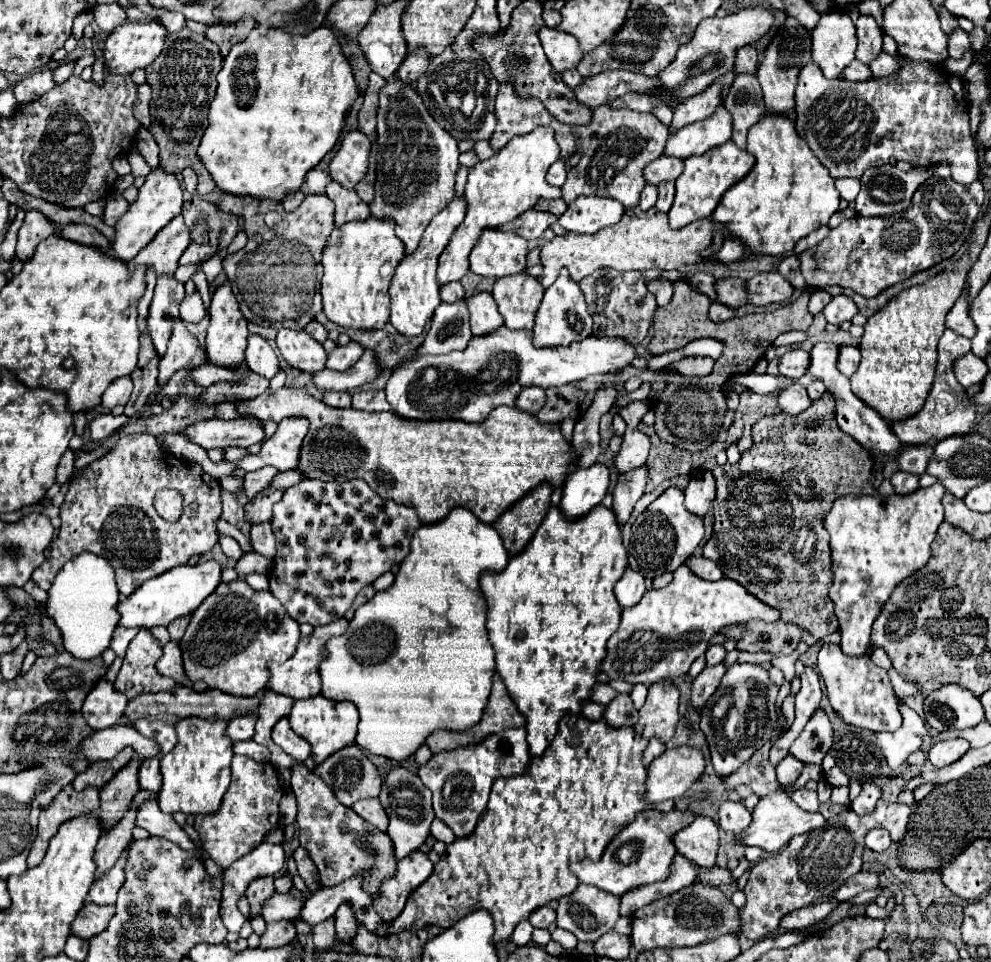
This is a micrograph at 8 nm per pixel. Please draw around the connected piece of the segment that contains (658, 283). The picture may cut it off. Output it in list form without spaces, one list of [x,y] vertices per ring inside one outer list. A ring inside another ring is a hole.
[[[657,278],[657,280],[649,282],[647,286],[649,286],[649,292],[655,296],[657,306],[667,306],[671,302],[671,296],[673,296],[673,282],[671,280]]]

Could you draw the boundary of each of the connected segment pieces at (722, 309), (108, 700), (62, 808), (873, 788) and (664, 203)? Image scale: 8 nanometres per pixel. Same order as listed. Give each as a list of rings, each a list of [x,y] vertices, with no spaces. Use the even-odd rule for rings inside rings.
[[[715,302],[715,304],[711,304],[711,308],[709,308],[709,316],[711,316],[711,320],[715,320],[715,322],[725,322],[725,320],[731,320],[731,318],[735,316],[735,310],[729,308],[729,306],[723,306],[723,304],[719,304],[719,302]]]
[[[99,680],[99,684],[95,684],[83,702],[83,718],[93,730],[103,730],[119,724],[125,708],[127,698],[119,696],[111,682]]]
[[[67,788],[67,792],[61,792],[53,800],[53,804],[45,808],[39,816],[39,834],[29,852],[29,868],[37,866],[43,860],[49,840],[57,834],[63,822],[79,816],[97,816],[97,812],[99,812],[97,788],[87,788],[87,792],[75,792],[73,788]]]
[[[865,782],[861,794],[851,802],[851,808],[853,808],[859,816],[869,814],[869,812],[875,808],[875,804],[877,804],[879,798],[881,798],[881,788],[879,788],[877,784],[873,784],[873,782]]]
[[[661,182],[659,184],[659,200],[657,200],[655,208],[659,212],[669,212],[669,208],[673,204],[673,196],[675,196],[675,182]]]

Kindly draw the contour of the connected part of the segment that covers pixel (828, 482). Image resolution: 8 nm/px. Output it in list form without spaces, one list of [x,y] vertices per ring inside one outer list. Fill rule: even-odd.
[[[827,394],[799,416],[781,412],[761,418],[761,422],[753,426],[753,446],[741,454],[739,462],[713,468],[717,482],[717,498],[713,504],[715,526],[711,540],[705,544],[703,556],[719,564],[727,578],[737,580],[753,596],[773,608],[779,608],[783,620],[801,624],[801,628],[811,632],[817,640],[833,634],[837,630],[837,616],[833,614],[833,606],[827,596],[833,574],[829,536],[823,520],[839,496],[875,494],[871,468],[871,456],[865,448],[851,440],[851,436],[841,432],[835,424],[835,400]],[[815,418],[825,418],[825,424],[811,430],[805,428],[805,424]]]

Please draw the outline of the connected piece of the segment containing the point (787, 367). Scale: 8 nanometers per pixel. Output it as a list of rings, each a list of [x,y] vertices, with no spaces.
[[[793,348],[783,354],[783,358],[779,362],[779,374],[787,376],[791,380],[797,380],[809,370],[809,364],[811,364],[809,352],[805,352],[801,348]]]

